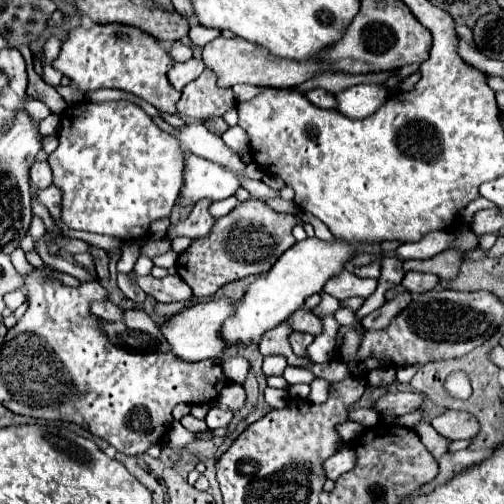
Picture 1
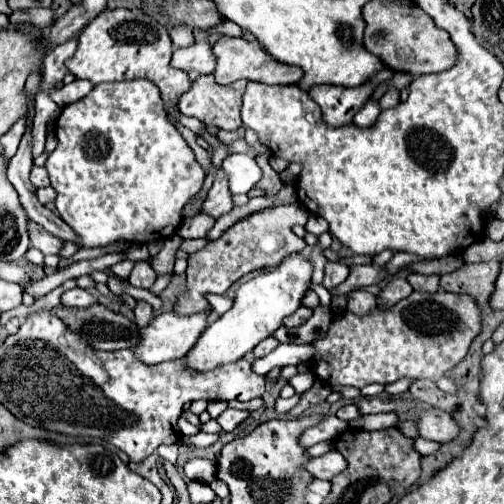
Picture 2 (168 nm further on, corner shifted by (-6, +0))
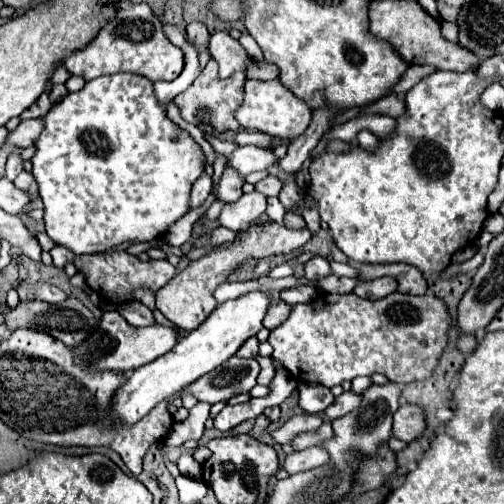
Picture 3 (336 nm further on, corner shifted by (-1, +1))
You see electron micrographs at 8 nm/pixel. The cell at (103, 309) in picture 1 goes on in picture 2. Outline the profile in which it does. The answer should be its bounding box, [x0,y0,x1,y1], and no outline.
[61,289,99,307]

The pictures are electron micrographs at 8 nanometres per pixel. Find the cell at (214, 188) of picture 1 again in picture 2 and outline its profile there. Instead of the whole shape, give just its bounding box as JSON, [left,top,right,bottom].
[223,153,261,193]

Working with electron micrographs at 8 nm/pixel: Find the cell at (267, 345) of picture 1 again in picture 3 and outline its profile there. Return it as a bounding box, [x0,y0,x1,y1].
[238,336,260,358]

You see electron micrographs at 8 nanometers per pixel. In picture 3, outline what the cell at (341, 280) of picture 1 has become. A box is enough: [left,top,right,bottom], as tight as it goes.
[304,256,332,280]

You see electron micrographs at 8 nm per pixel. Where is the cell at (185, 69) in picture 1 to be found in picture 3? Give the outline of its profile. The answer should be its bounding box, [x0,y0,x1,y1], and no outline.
[186,22,212,68]

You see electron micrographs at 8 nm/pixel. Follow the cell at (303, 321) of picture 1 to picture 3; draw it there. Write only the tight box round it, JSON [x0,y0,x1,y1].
[264,300,292,330]

